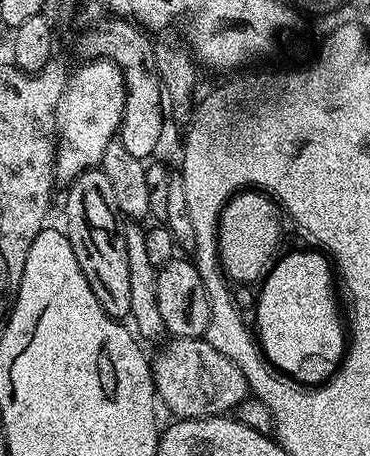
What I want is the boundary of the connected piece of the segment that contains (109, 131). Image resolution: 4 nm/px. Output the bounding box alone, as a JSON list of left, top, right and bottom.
[54,59,126,183]

